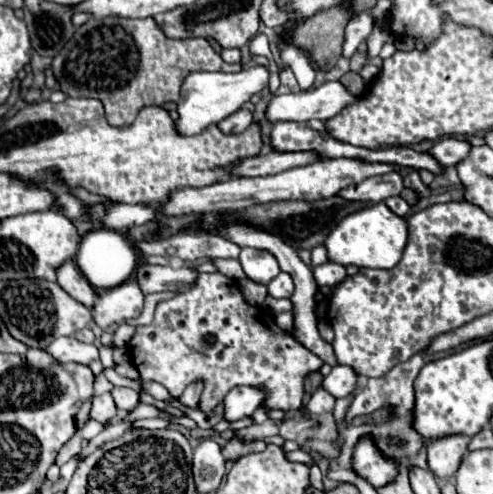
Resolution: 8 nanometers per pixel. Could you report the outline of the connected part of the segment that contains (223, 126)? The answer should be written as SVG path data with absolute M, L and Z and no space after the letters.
M239 109L233 115L229 115L217 123L217 127L229 135L231 133L243 133L249 125L251 125L251 111L247 111L247 109Z

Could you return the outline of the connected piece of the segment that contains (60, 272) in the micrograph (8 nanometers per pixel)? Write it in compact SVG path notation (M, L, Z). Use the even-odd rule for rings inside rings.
M65 261L59 269L57 269L57 283L79 303L91 307L95 301L95 289L91 289L91 285L87 285L87 279L79 273L79 267L75 265L75 261Z

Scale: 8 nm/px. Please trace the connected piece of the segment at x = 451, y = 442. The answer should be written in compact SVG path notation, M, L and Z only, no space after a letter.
M445 435L431 439L427 445L427 463L433 475L451 477L459 469L459 461L467 451L467 435Z

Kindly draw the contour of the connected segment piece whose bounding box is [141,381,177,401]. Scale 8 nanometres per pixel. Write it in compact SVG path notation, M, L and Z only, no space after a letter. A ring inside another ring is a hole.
M141 381L141 385L143 385L143 389L145 391L149 391L155 399L161 399L161 401L177 401L163 385L159 385L159 383L149 383L149 381Z

